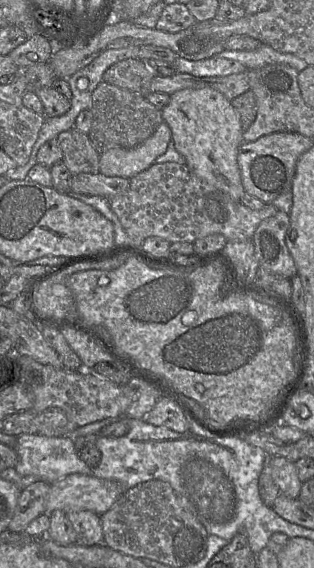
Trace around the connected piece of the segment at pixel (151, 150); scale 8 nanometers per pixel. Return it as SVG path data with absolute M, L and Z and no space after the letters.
M162 122L156 131L142 144L130 148L112 148L100 155L100 173L109 177L130 179L155 164L155 160L167 150L171 130Z

